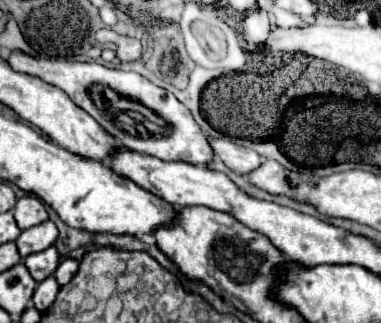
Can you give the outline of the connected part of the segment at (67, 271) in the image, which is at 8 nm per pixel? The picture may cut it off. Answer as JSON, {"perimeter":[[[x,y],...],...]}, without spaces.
{"perimeter":[[[65,258],[65,260],[59,264],[57,272],[55,272],[57,282],[59,282],[61,286],[65,286],[67,282],[71,282],[71,278],[73,278],[75,272],[77,272],[77,268],[79,268],[79,262],[77,262],[77,260],[73,260],[73,258]]]}

